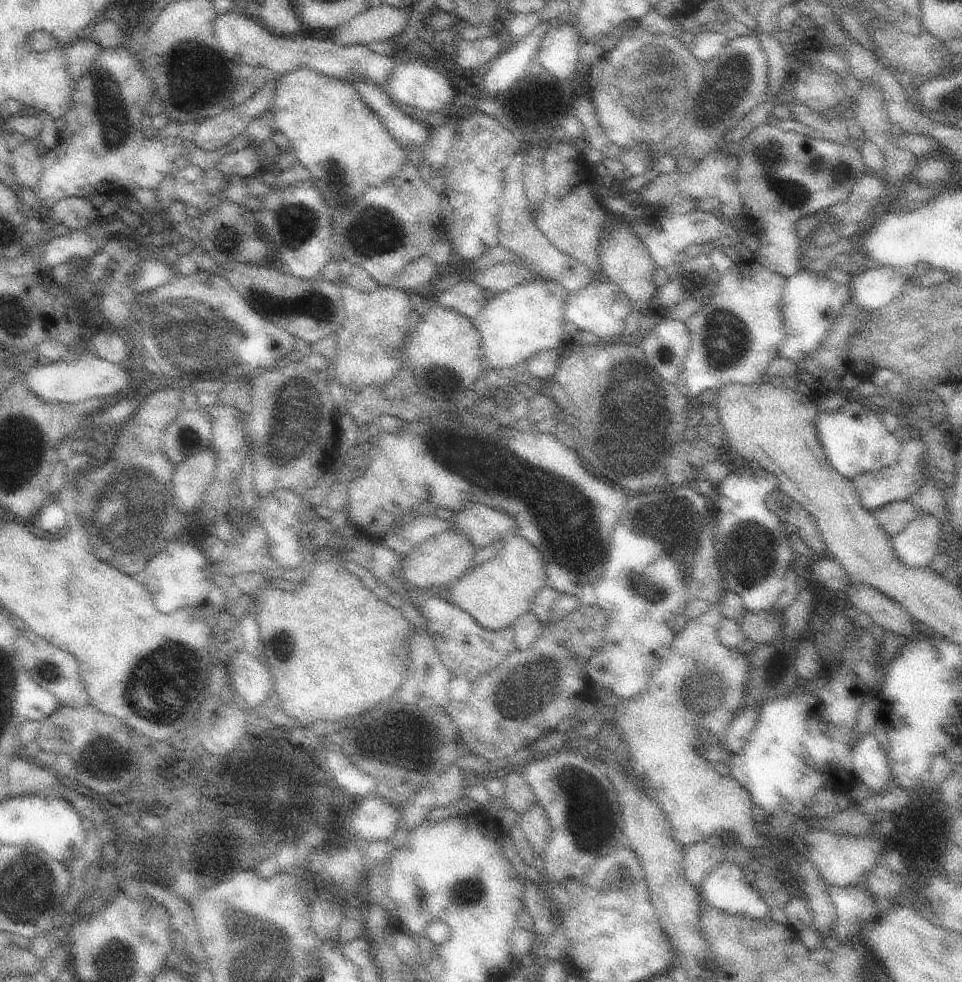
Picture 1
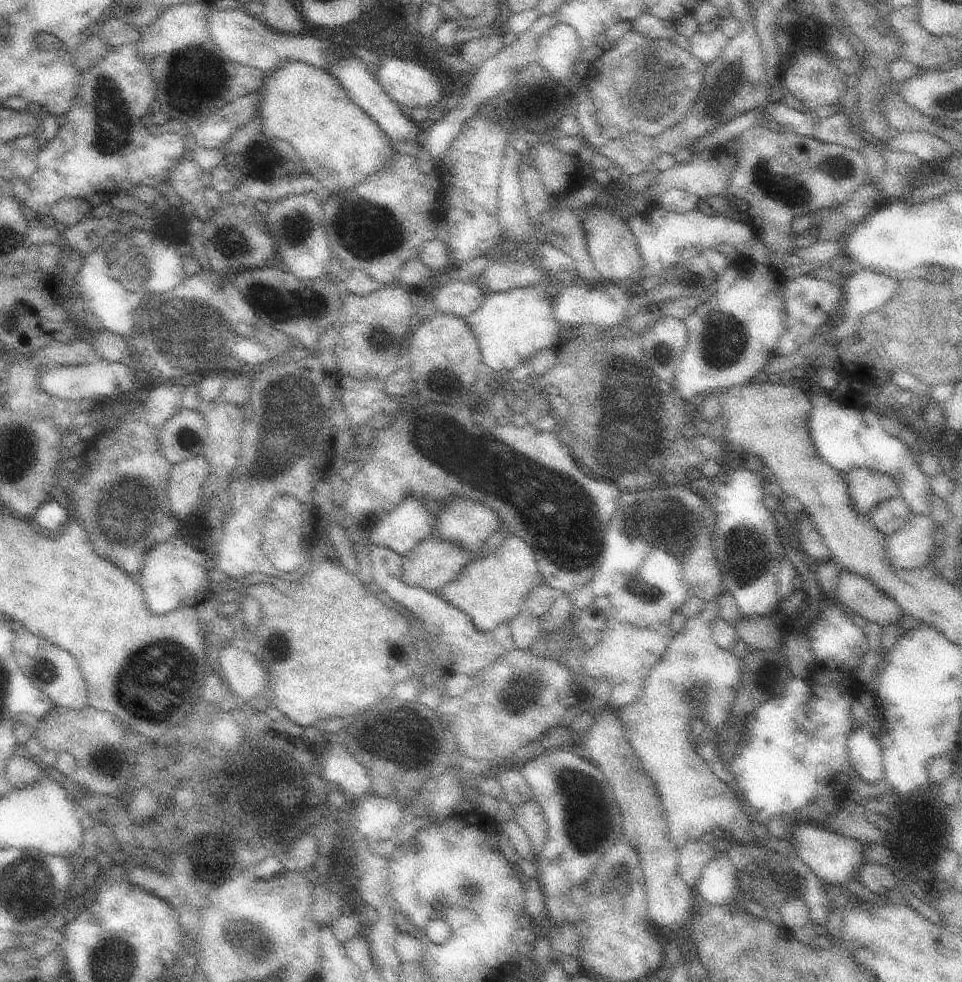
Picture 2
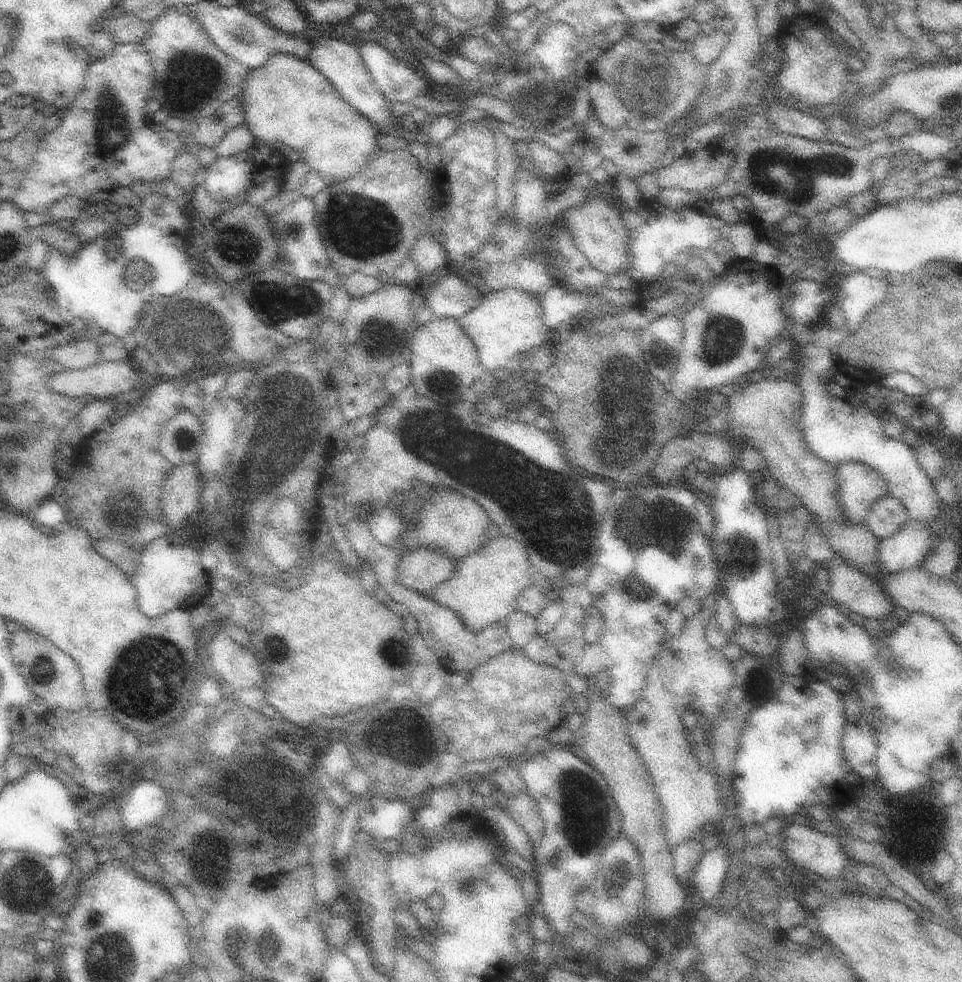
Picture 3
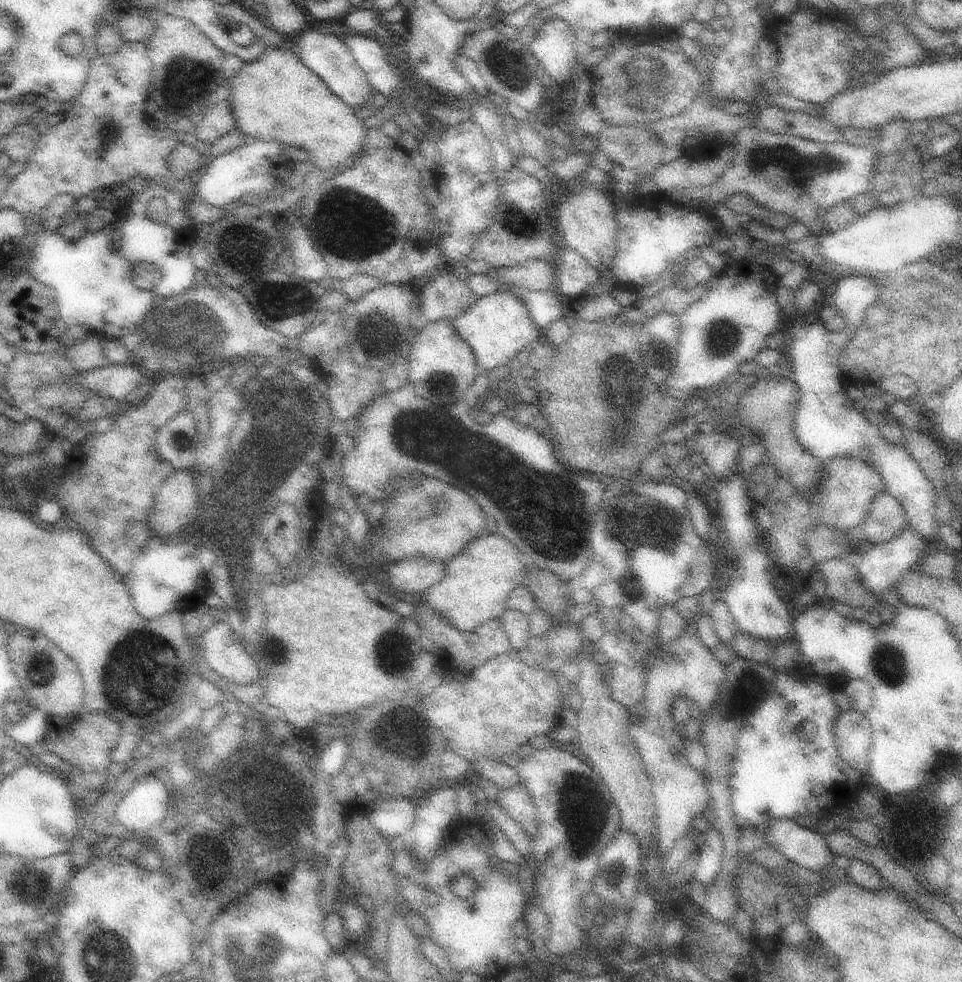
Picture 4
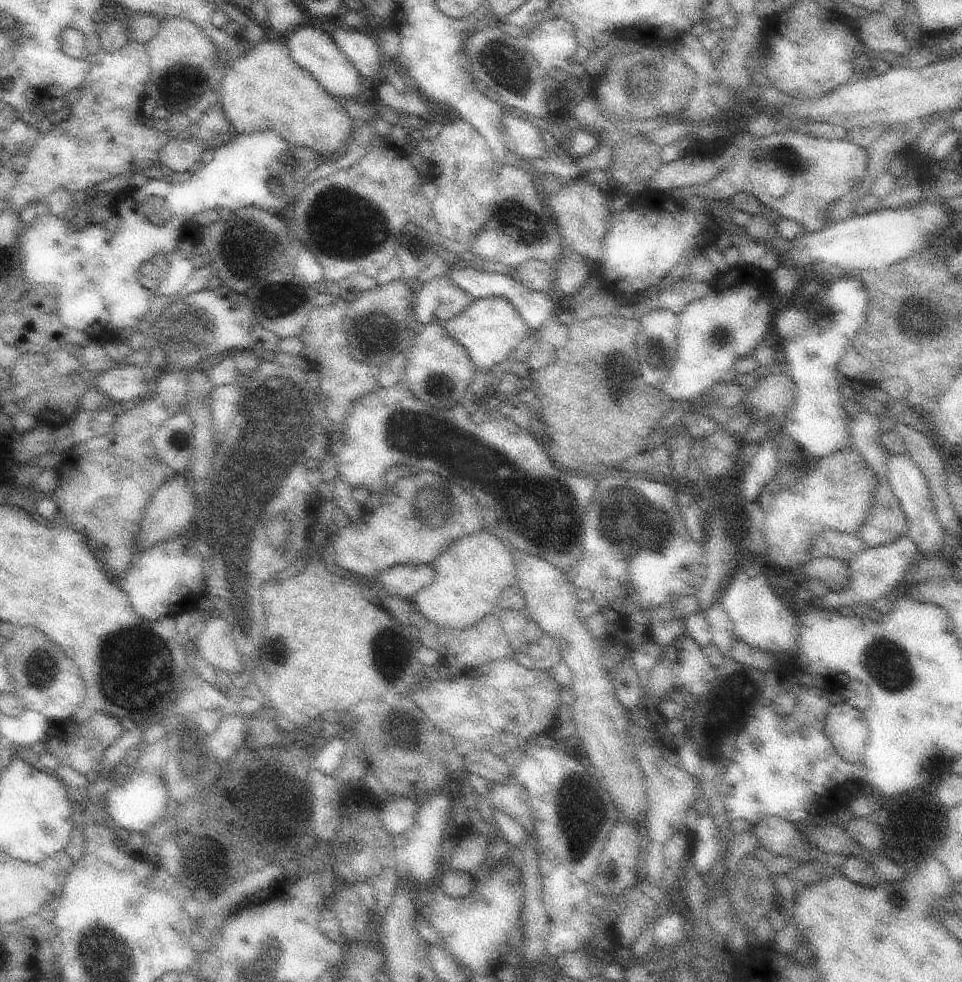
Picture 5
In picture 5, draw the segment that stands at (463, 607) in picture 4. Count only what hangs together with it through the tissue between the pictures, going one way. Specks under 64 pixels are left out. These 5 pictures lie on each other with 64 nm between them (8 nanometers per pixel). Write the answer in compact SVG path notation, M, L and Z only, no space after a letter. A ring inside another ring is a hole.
M485 530L455 540L441 556L435 556L429 566L433 566L433 572L437 574L435 582L411 596L409 602L427 618L427 622L451 630L471 630L485 616L499 614L501 594L517 584L517 568L511 552L499 538Z

